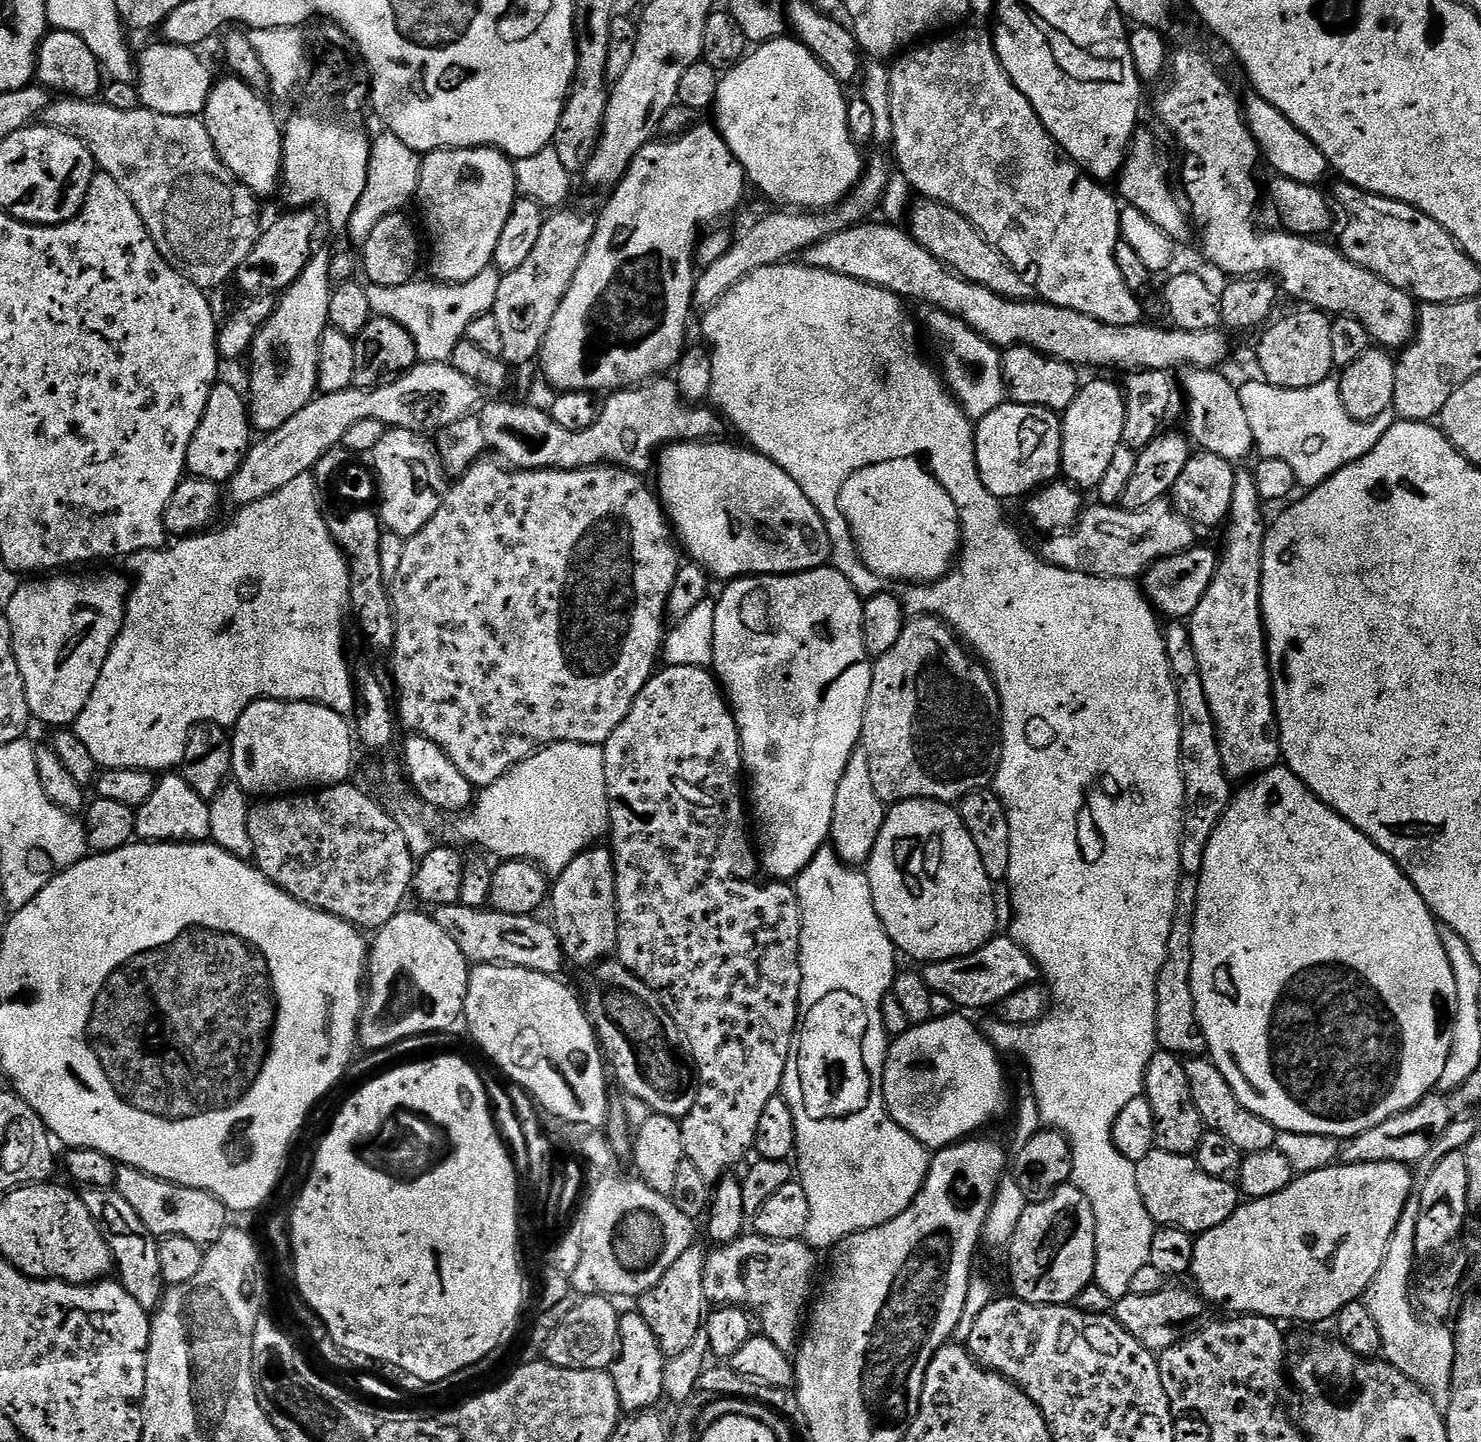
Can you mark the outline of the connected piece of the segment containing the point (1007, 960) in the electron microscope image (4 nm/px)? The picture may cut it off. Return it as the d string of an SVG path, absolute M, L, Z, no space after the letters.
M997 934L987 944L970 954L925 963L922 975L932 993L952 998L957 1009L988 1008L992 1010L997 1004L1010 998L1010 994L1022 990L1022 986L1037 983L1038 969L1036 963L1030 958L1030 954L1026 954L1026 950L1018 946L1018 942L1013 940L1011 935Z

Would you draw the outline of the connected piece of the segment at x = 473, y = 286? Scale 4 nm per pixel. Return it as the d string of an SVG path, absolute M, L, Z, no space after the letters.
M495 267L487 268L478 274L478 278L470 278L470 282L461 284L427 284L421 278L416 278L410 284L385 286L371 283L363 270L357 271L354 276L355 283L367 285L373 317L393 320L406 329L410 338L414 338L417 361L426 364L447 364L451 361L454 346L458 346L458 342L467 337L470 322L491 313L494 298L498 298L500 278L501 273Z

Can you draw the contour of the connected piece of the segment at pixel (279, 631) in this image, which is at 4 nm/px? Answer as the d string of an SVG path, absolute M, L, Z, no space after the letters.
M307 472L294 478L294 482L287 486L282 486L282 490L253 504L243 505L237 511L240 513L225 528L217 527L215 530L205 530L177 539L173 548L168 546L155 552L135 552L133 556L127 557L126 564L136 575L136 584L134 580L128 594L124 625L98 674L94 694L90 694L90 702L86 702L74 725L78 738L86 750L94 754L101 769L145 768L147 772L157 774L179 769L188 754L190 734L198 725L211 722L231 729L255 700L307 700L326 706L345 718L355 713L357 689L354 687L354 676L352 680L352 672L348 669L348 656L344 653L344 612L346 616L350 604L348 562L326 526L316 491L316 477L312 472Z

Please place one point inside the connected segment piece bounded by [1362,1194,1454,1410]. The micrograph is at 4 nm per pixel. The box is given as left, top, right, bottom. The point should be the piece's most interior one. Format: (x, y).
(1423, 1351)

